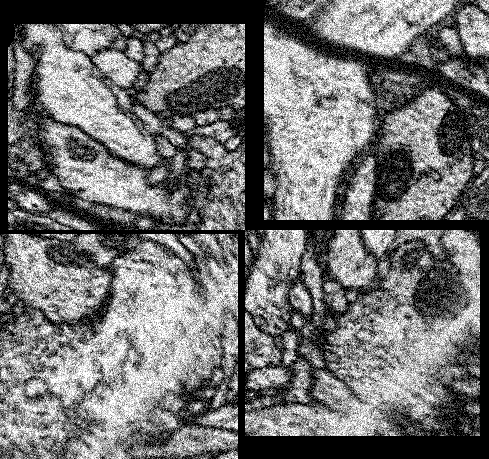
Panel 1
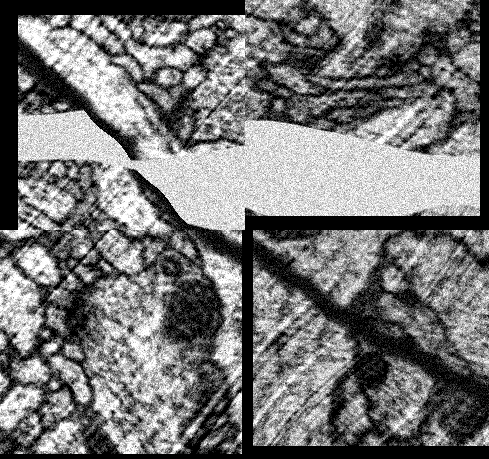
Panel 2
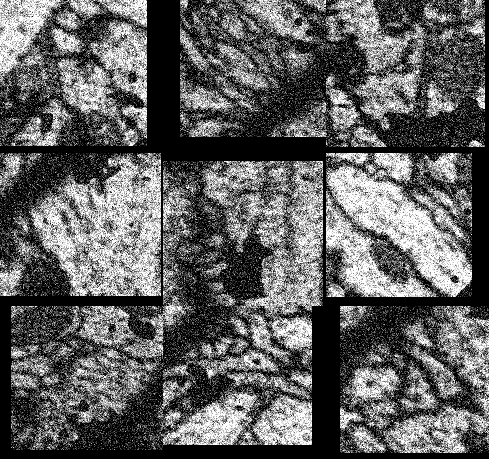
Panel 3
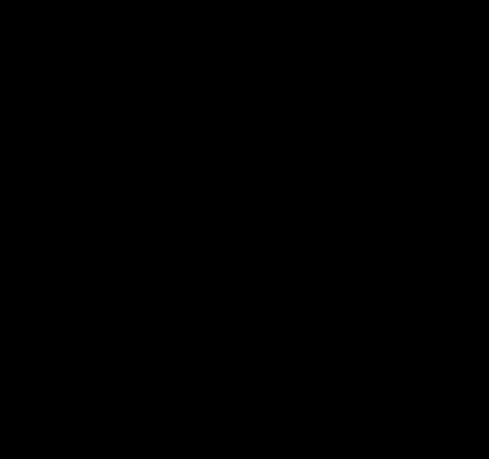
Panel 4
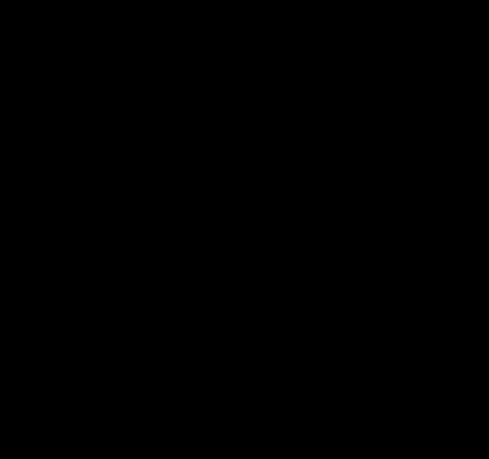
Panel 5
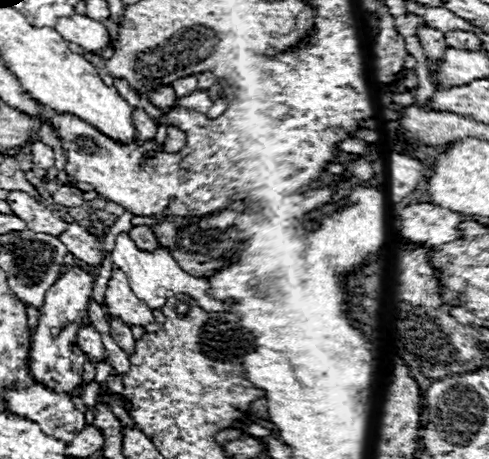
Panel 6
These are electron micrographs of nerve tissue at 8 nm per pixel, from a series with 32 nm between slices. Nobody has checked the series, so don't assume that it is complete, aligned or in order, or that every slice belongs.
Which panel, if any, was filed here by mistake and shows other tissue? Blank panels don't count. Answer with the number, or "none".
none

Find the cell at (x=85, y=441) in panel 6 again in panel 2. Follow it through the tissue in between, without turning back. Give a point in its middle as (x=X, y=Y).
(x=18, y=403)

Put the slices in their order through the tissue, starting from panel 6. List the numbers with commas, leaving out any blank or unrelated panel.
6, 1, 3, 2

